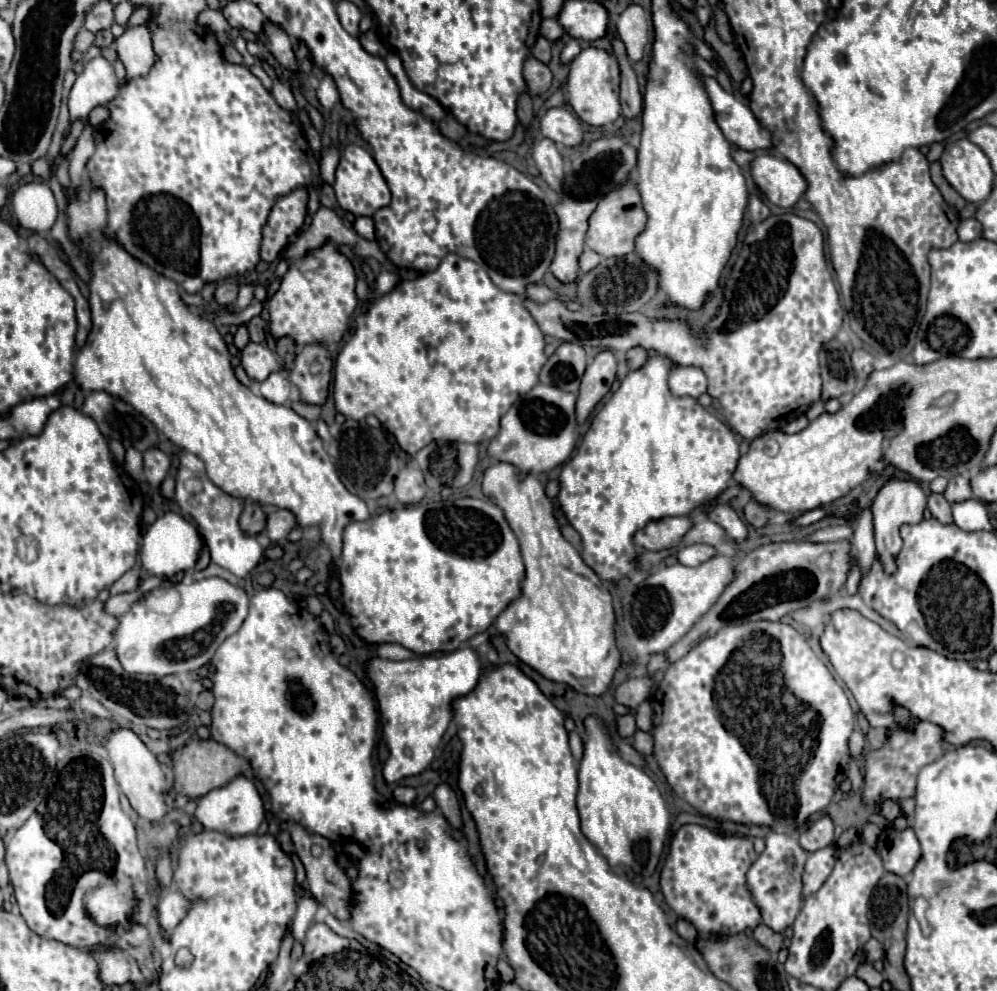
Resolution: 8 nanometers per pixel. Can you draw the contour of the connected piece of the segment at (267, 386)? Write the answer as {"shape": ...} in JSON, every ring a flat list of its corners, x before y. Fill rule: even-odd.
{"shape":[[272,372,264,382,260,382,260,394,274,404,284,404,288,392,290,392,290,382,282,372]]}

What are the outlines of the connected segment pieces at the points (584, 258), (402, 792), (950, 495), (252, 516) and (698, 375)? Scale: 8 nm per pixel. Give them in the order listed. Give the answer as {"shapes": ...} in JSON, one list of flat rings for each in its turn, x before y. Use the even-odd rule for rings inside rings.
{"shapes":[[[586,248,586,250,582,252,582,256,580,256,580,270,582,270,582,272,590,272,590,270,594,270,598,264,600,264,600,256,598,256,596,252,592,252,590,248]],[[398,786,398,788,394,788,394,798,400,804,414,804,416,796,418,796,416,790,410,788,410,786]],[[954,476,948,480,948,486,944,490,944,496,948,502,960,502,960,500,968,500,972,496,970,484,966,478,962,476]],[[248,502,244,508,244,516,240,516,240,526,246,532,258,534,266,528,266,512,262,510,262,506,258,502]],[[674,368,670,372,670,390,674,396,692,396,698,398,706,392,706,376,700,368]]]}

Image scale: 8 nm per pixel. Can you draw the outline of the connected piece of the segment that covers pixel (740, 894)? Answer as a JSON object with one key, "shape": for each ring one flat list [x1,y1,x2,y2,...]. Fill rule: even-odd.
{"shape":[[684,824,670,840,660,872,666,904,690,920,698,932,742,932,760,922,760,912,744,888,744,872,756,860,752,840,740,834,714,832,700,824]]}

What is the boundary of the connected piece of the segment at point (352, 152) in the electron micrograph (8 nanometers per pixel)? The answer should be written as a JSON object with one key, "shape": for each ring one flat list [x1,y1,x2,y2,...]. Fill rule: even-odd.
{"shape":[[354,144,346,146,346,150,342,152,340,164,336,168,334,192,336,192,338,204,346,212,352,212,354,216,372,216,376,210,390,204,390,192,388,192,386,180,384,180,384,176,380,176,380,170,376,168,372,154,366,148,360,148]]}

